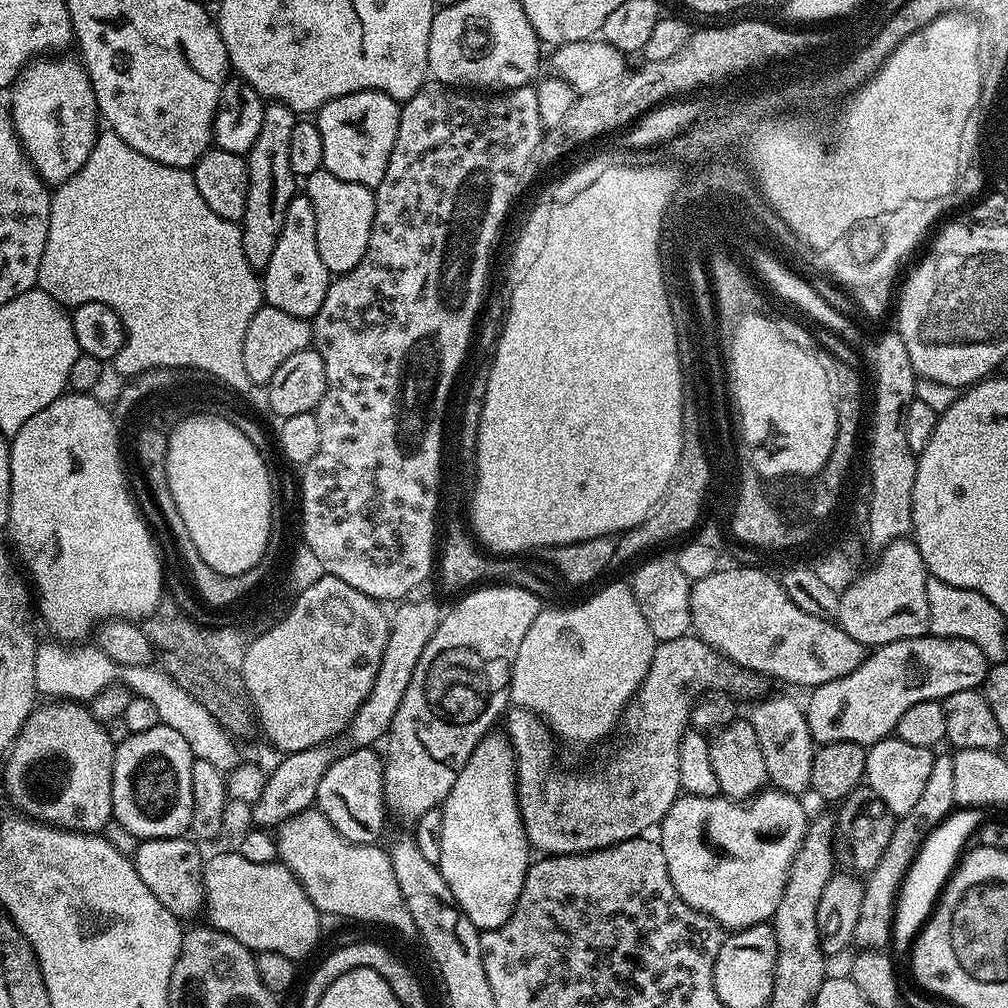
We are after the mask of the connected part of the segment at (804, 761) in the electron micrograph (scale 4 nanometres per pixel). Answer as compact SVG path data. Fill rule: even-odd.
M768 696L757 699L750 713L750 719L754 726L754 734L758 734L758 742L762 746L762 758L766 758L766 770L771 787L777 792L785 792L791 796L803 797L812 787L810 770L814 770L814 754L818 747L810 734L808 725L808 713L796 700L788 696Z

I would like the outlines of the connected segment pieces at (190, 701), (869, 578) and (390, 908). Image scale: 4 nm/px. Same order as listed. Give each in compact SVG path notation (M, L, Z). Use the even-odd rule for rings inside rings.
M68 642L51 643L41 643L36 650L34 678L37 693L41 697L69 702L90 702L102 689L119 681L133 696L141 696L148 699L153 706L158 706L160 723L170 726L170 730L178 730L178 734L186 738L195 759L210 762L225 774L241 763L242 757L236 749L237 741L232 733L227 732L217 722L214 714L210 714L210 710L206 710L202 702L182 690L182 686L178 686L178 682L174 682L172 675L164 671L163 667L153 666L151 663L120 667L111 661L100 647L91 643L80 642L75 646Z
M915 539L895 540L892 544L887 544L877 556L880 557L877 558L876 565L865 576L857 575L852 584L840 593L840 628L850 634L850 638L865 646L879 646L929 635L930 602L926 602L926 582L930 577Z
M315 806L302 810L294 814L294 818L279 824L274 835L279 863L289 868L294 878L298 878L302 890L306 890L317 912L333 912L336 916L349 916L352 920L365 920L368 924L385 924L404 936L416 936L414 918L410 918L410 910L406 910L406 902L402 898L402 890L398 890L398 878L394 878L388 853L379 843L352 844L349 840L344 840Z

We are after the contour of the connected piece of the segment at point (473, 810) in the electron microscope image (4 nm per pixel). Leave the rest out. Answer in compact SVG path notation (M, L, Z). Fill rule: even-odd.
M493 730L482 738L482 742L478 742L478 746L474 746L474 754L470 754L466 766L462 766L462 770L450 790L450 794L444 799L440 813L442 814L442 858L438 867L442 878L446 878L446 886L450 886L450 894L454 894L456 904L464 911L466 918L470 918L470 922L474 922L476 928L487 930L502 926L510 918L510 914L518 902L518 894L522 894L522 886L524 885L524 879L528 873L528 865L530 863L530 855L528 856L530 845L528 837L524 835L520 807L518 806L518 794L516 793L516 755L510 746L507 736Z

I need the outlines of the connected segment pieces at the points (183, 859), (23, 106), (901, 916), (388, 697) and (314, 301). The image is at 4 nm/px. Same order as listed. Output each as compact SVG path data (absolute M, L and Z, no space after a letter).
M184 836L170 838L150 838L135 845L134 863L138 878L146 882L150 894L178 918L201 915L204 907L204 866L205 857L200 857L201 845L195 839Z
M37 58L25 67L16 78L16 83L10 89L12 104L12 125L16 127L16 137L24 145L24 155L35 166L36 173L49 186L65 184L90 158L90 150L96 144L98 135L98 113L92 83L88 71L84 69L79 59L60 60L64 58Z
M961 807L945 818L932 833L924 839L916 854L916 861L910 866L904 883L900 885L900 895L896 902L896 923L894 925L894 944L910 954L915 940L926 926L926 922L934 916L934 909L939 896L958 875L958 866L965 851L968 839L976 832L986 816L979 808Z
M412 598L401 603L397 607L401 608L396 613L394 611L391 613L386 650L382 654L382 662L378 674L374 678L374 686L370 690L366 702L362 702L362 706L358 706L358 714L354 714L354 718L348 724L346 739L349 740L352 748L371 748L379 745L379 740L381 743L387 737L390 722L394 722L394 714L398 714L398 706L402 703L402 694L406 694L406 686L410 686L410 678L414 678L414 666L418 666L418 658L422 658L422 650L426 650L426 642L430 642L430 638L434 638L434 630L438 630L442 608L439 608L432 600L416 599Z
M303 194L292 197L286 206L286 218L282 222L282 234L278 234L278 246L270 262L262 269L262 287L267 307L294 314L294 318L311 321L322 310L322 298L330 283L330 274L318 255L318 229L314 219L314 206Z

